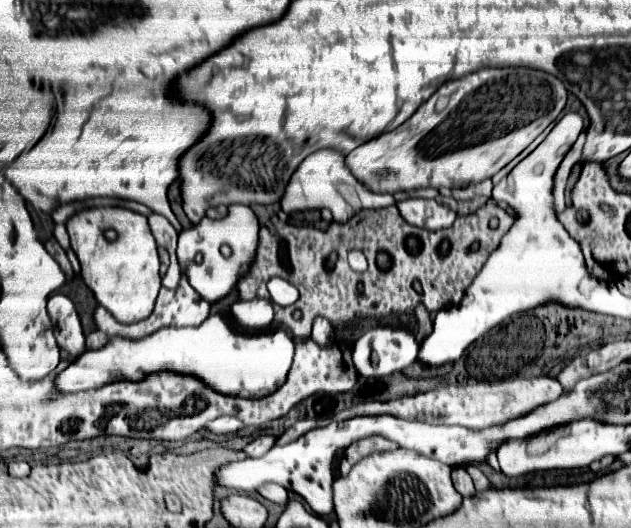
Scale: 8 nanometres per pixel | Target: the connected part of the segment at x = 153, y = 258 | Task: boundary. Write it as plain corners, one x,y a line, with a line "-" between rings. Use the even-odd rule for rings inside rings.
120,206
88,208
74,214
66,222
72,250
80,260
80,276
94,292
100,306
104,306
118,322
134,324
148,318
154,310
158,290
162,286
158,246
150,232
148,218
-
114,228
118,240
106,240
104,232

